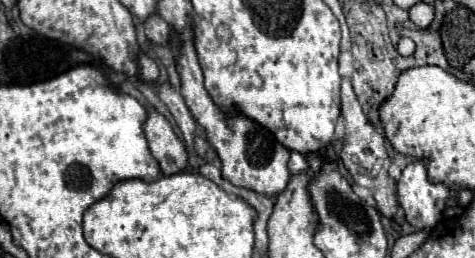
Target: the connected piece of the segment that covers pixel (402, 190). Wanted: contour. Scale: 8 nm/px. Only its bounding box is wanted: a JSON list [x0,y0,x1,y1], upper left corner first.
[396,160,450,232]

